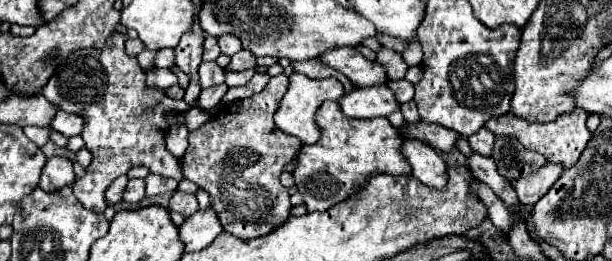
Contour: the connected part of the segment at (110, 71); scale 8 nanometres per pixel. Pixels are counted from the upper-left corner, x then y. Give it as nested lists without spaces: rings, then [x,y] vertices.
[[[113,32],[101,50],[78,50],[71,54],[62,68],[43,88],[43,96],[59,110],[83,118],[85,148],[93,154],[85,176],[75,180],[73,192],[85,208],[103,212],[107,208],[105,188],[133,166],[145,166],[155,174],[181,178],[175,156],[165,146],[169,116],[187,110],[183,100],[173,100],[165,90],[147,86],[145,70],[137,58],[125,54],[125,34]]]

